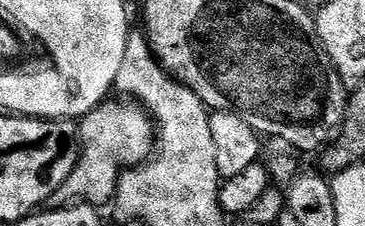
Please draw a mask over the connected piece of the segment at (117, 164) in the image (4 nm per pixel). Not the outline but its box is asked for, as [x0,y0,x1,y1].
[50,100,157,208]

